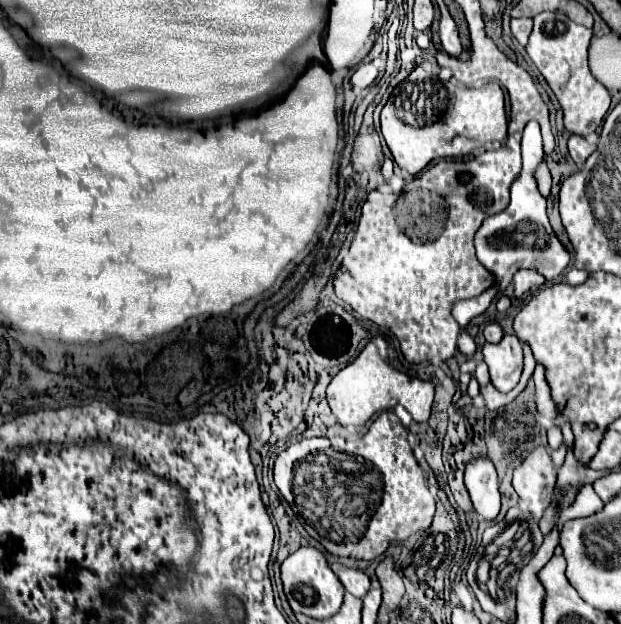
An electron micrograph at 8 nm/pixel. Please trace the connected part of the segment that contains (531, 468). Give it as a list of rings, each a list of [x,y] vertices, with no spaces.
[[[546,445],[534,447],[514,469],[514,489],[534,519],[540,519],[550,505],[556,473]]]

